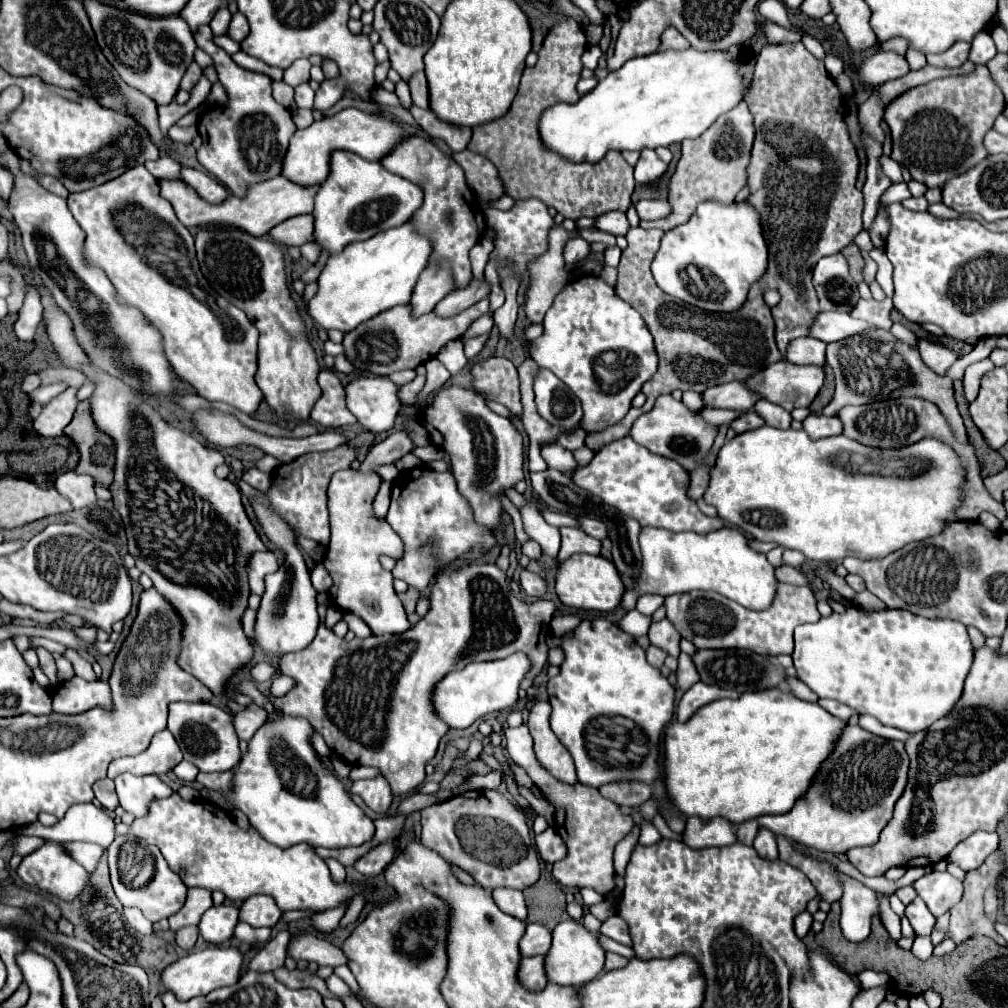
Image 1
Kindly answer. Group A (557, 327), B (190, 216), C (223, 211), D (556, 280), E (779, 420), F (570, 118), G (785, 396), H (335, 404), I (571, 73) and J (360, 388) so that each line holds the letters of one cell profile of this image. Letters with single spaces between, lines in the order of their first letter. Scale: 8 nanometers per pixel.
A
B C
D
E
F
G
H
I
J

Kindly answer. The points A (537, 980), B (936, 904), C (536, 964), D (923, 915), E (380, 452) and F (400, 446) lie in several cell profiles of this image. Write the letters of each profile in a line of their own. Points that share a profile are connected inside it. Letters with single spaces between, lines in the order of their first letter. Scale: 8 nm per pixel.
A C
B
D
E F

